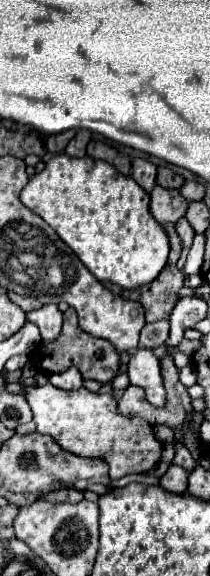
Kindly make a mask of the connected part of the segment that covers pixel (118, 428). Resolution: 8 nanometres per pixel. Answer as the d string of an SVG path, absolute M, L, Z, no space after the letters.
M48 382L44 386L24 386L24 396L26 396L26 400L28 400L28 404L34 412L36 432L52 436L64 450L68 450L76 456L106 458L109 465L110 480L118 480L118 478L122 478L126 474L132 474L132 472L146 472L160 460L162 444L154 438L152 426L142 418L124 418L124 416L120 416L118 408L116 408L116 398L110 396L110 394L94 394L86 388L64 392L64 390L60 390L60 388L56 388Z

